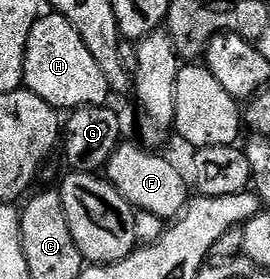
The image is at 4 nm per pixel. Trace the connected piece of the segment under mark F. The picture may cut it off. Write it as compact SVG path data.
M124 140L113 151L105 170L106 180L110 181L121 196L138 211L149 211L164 219L174 219L187 208L189 181L171 161L154 157L142 144Z

